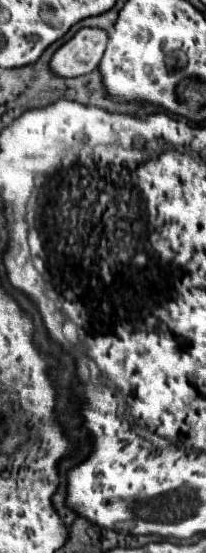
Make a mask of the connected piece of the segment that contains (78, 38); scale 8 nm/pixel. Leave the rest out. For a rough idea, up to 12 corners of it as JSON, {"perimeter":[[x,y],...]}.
{"perimeter":[[78,30],[50,58],[60,78],[92,72],[108,34]]}

